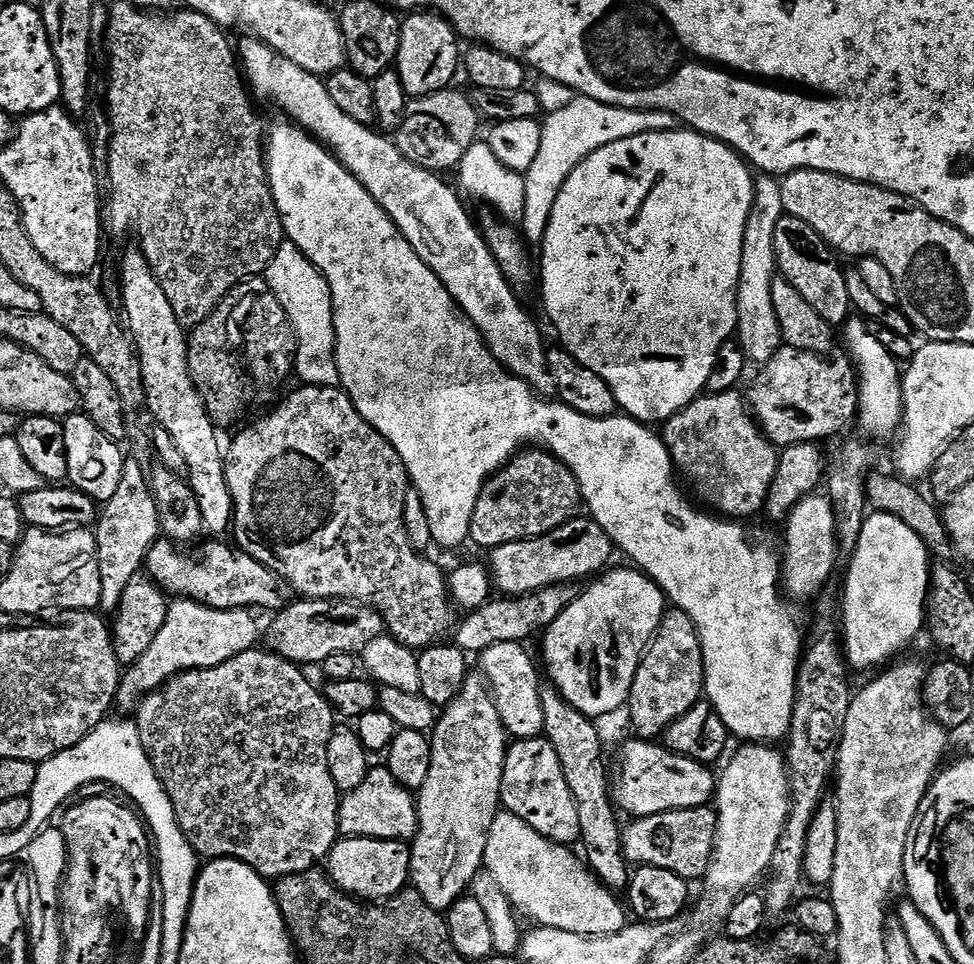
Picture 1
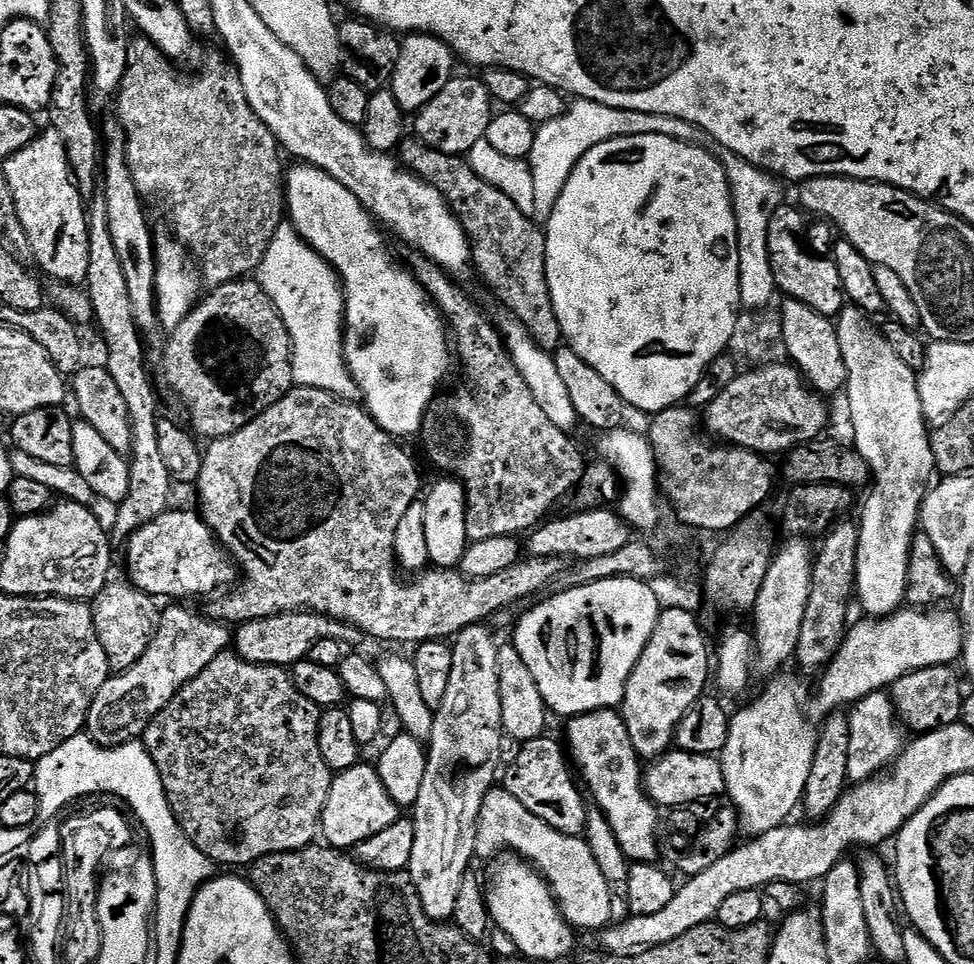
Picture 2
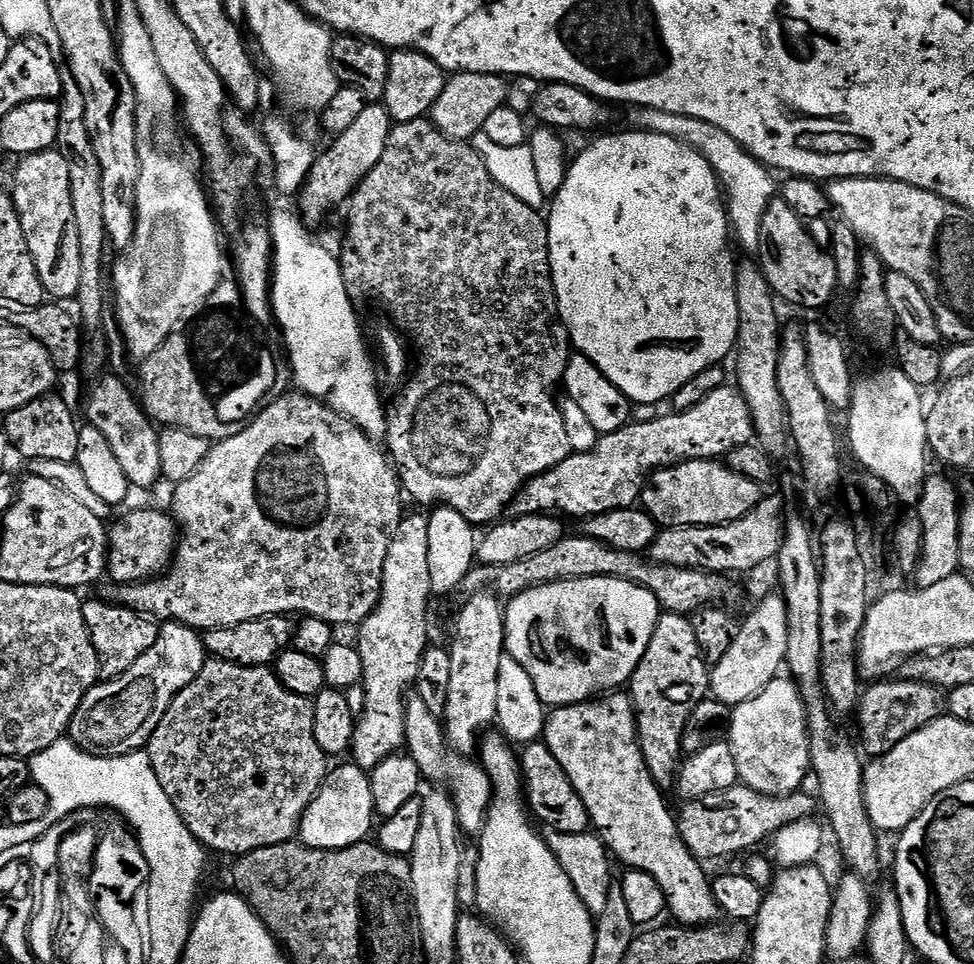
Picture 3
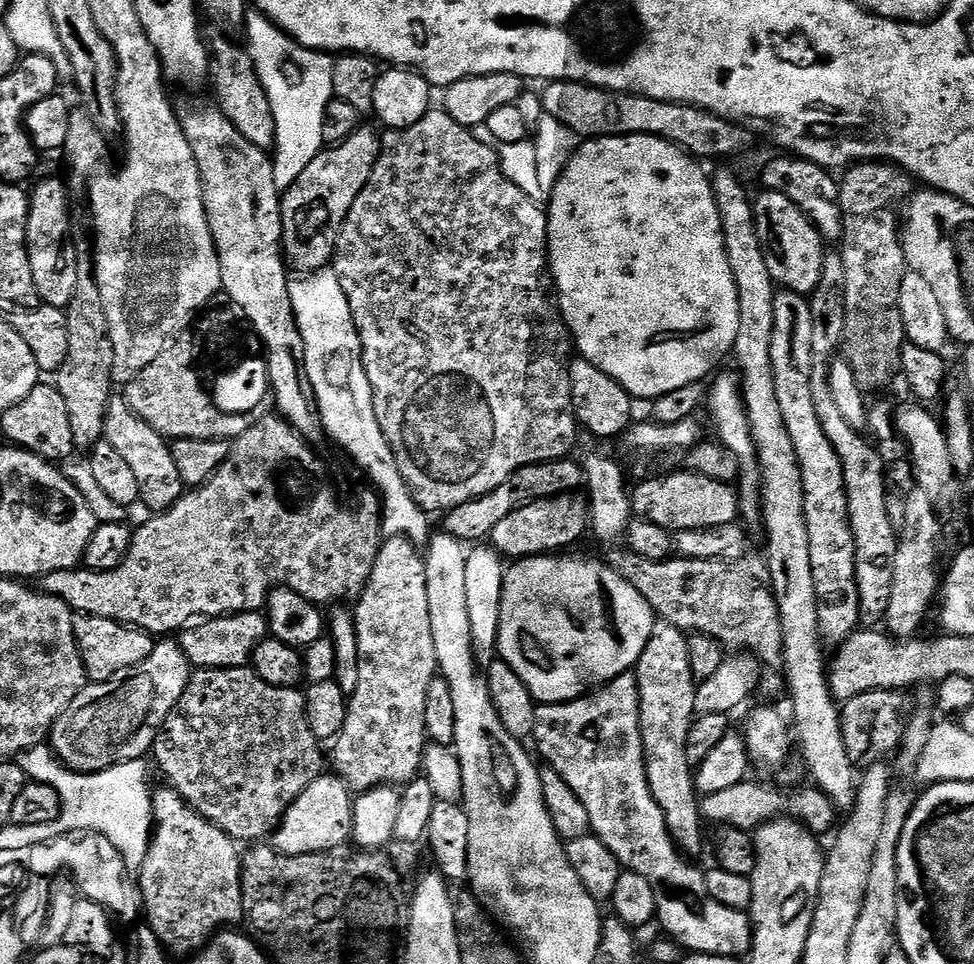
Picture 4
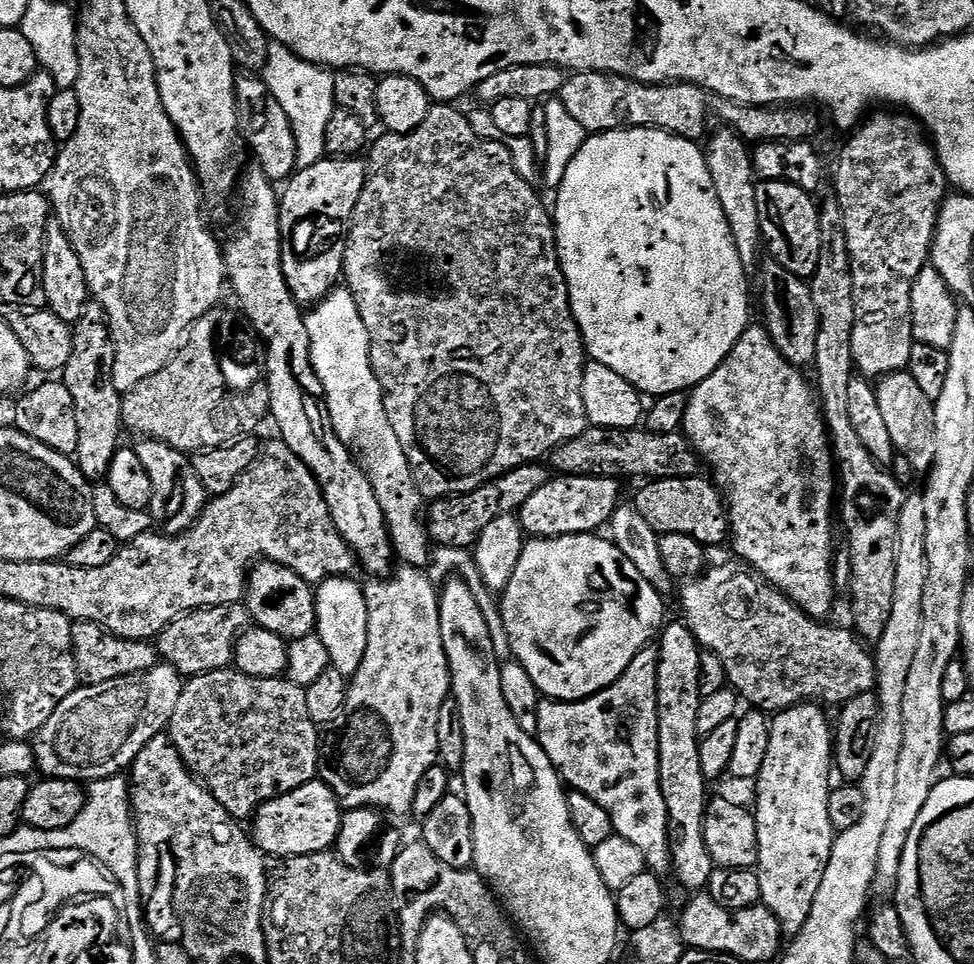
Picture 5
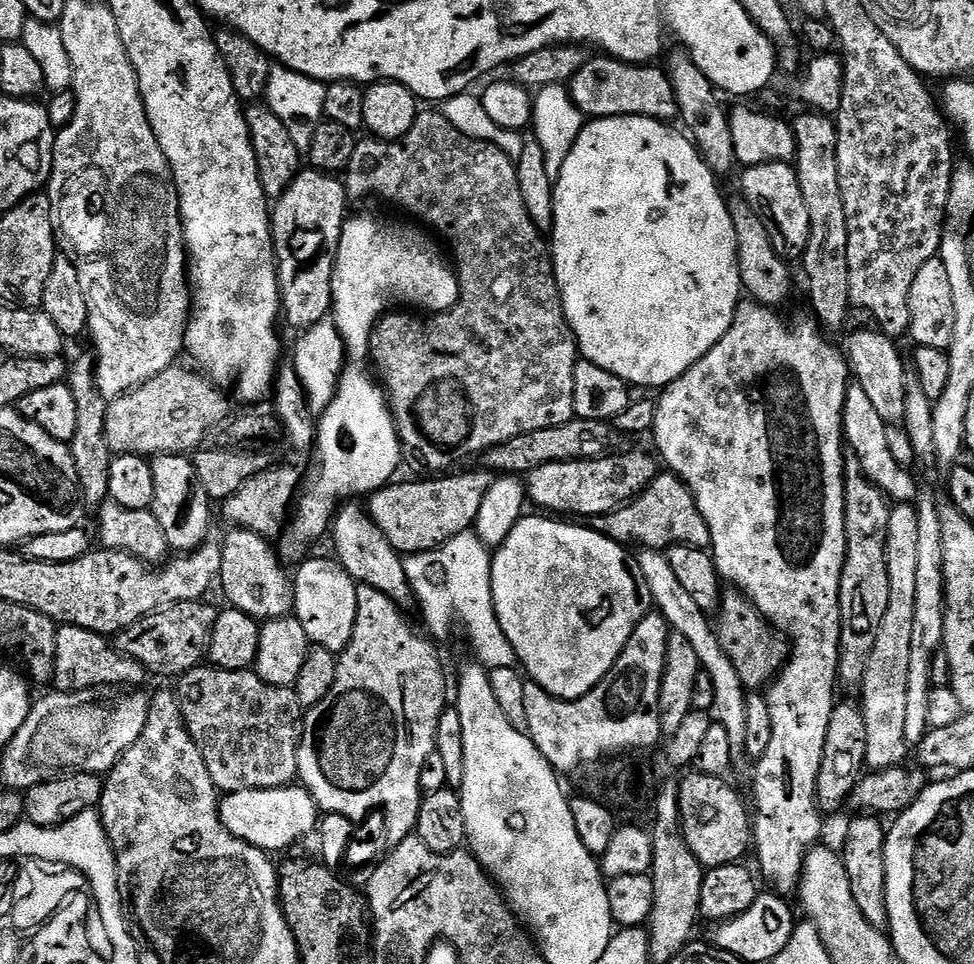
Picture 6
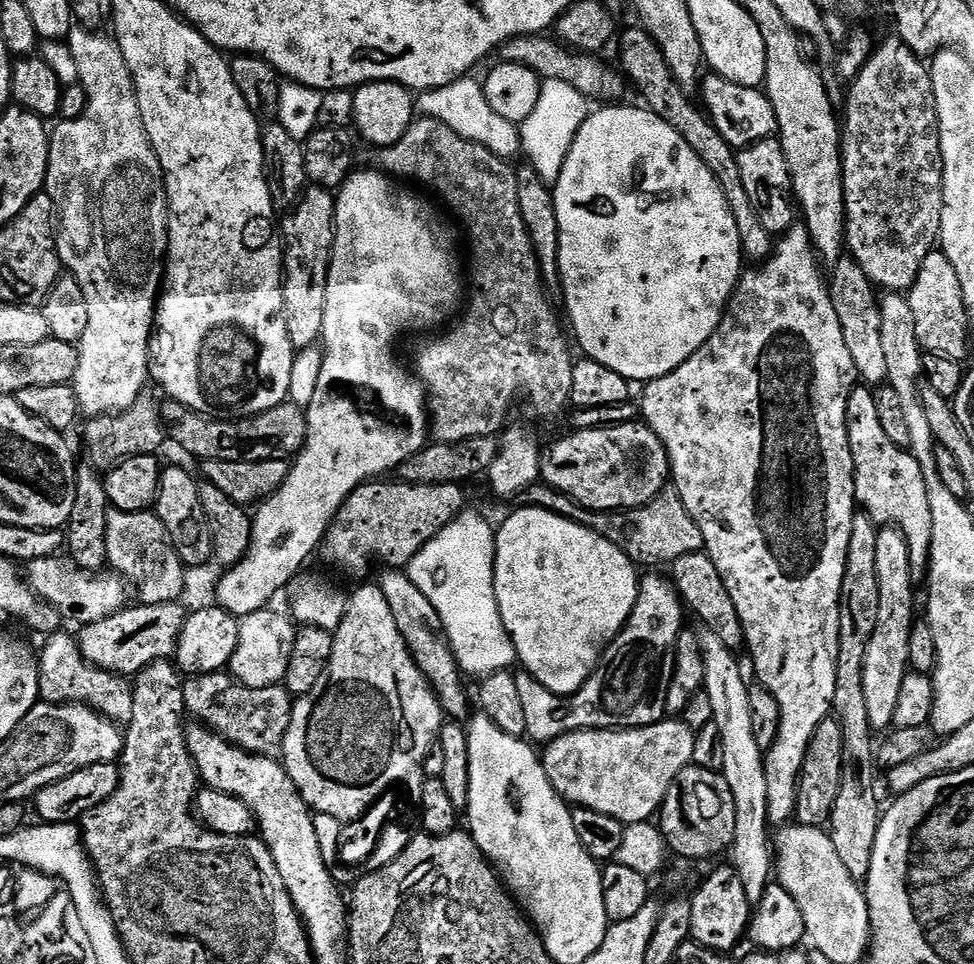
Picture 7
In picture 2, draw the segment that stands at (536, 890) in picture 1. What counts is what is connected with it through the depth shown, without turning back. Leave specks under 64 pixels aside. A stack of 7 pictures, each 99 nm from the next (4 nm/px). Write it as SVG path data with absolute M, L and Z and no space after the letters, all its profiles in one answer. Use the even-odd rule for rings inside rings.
M496 786L482 802L480 821L476 827L476 856L488 862L505 850L528 861L544 877L544 881L548 883L552 895L556 898L556 903L560 905L560 913L564 915L564 919L572 925L573 929L603 930L609 927L612 920L610 886L606 886L606 877L602 875L602 870L590 851L587 840L583 836L562 834L558 830L554 830L554 826L546 826L546 822L542 822L542 818L534 818L534 814L530 814L530 810L526 810L526 806L522 806L522 802L518 802L518 798L514 798L514 794L510 794L507 788Z

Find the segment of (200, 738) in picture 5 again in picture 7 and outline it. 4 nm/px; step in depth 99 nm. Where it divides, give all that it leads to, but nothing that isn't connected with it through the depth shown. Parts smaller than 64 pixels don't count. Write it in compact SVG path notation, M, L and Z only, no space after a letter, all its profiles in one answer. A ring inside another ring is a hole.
M224 672L193 676L184 680L184 707L189 717L219 736L258 756L272 756L293 727L294 697L287 687L251 688Z

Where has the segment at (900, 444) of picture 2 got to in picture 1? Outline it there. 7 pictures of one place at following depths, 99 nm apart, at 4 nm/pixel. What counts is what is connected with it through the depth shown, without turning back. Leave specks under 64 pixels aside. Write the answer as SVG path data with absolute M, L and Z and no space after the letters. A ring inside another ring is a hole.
M852 318L843 325L844 340L848 343L846 349L852 364L856 367L856 379L860 382L860 407L858 409L858 424L878 439L887 436L895 437L902 424L904 415L904 395L902 394L902 368L882 346L879 335L867 328L869 325L863 319ZM873 511L867 517L862 526L860 541L857 542L856 551L851 553L848 564L848 573L844 576L844 597L840 600L840 616L844 619L844 632L842 628L842 651L846 657L847 663L852 664L856 668L872 668L875 664L887 665L920 631L924 632L926 628L926 605L929 603L929 577L930 563L928 564L928 556L930 557L930 549L927 544L922 542L922 538L918 538L918 534L914 534L914 530L910 530L910 526L906 526L904 522L898 518L894 518L885 512Z

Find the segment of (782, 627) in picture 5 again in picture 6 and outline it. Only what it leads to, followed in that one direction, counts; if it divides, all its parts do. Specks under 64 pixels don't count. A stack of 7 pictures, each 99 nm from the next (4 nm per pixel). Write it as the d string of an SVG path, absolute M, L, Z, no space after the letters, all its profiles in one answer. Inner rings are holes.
M728 590L723 593L719 616L718 635L721 648L726 658L733 663L744 688L767 689L786 659L785 641L773 631L768 621L739 590Z

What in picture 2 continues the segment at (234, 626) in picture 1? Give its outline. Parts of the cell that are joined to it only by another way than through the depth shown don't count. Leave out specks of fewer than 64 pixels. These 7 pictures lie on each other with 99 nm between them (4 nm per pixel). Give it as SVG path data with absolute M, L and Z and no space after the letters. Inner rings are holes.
M168 606L160 614L160 625L142 658L130 670L109 675L108 681L96 691L88 711L87 736L104 748L139 741L148 724L186 687L214 658L230 644L230 632L223 623L207 615L199 616L188 606Z

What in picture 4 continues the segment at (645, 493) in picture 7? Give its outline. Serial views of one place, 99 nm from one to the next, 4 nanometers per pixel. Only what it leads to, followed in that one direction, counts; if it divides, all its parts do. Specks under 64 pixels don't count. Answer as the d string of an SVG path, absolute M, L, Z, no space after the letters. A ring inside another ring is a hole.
M565 494L551 496L545 500L529 500L521 508L515 508L498 526L494 526L490 537L491 547L504 558L543 556L568 550L583 538L590 528L590 505L583 495Z

